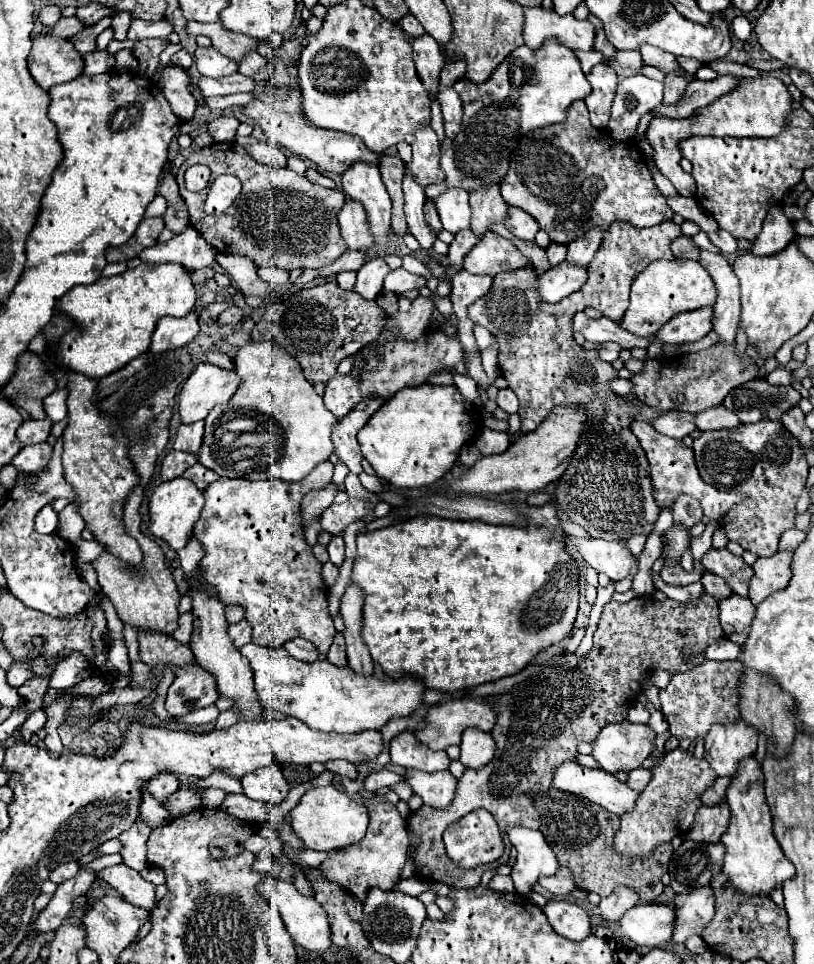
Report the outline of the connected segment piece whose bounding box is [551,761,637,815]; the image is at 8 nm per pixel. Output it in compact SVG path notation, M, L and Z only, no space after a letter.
M565 761L555 767L551 787L585 797L615 815L623 815L633 809L637 799L637 793L625 783L617 781L615 775L585 767L575 761Z

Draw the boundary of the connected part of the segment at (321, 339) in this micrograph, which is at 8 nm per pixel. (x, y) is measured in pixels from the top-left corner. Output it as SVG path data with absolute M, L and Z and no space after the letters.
M329 281L313 289L303 289L281 303L273 303L253 329L251 339L275 341L301 363L311 383L325 383L345 357L359 353L379 337L381 315L383 309L375 301L365 301L355 291L343 291L335 281Z

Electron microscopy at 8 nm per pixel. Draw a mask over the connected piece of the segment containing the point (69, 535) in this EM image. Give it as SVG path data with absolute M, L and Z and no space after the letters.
M69 503L61 513L59 513L59 527L57 535L61 535L65 541L75 543L81 539L85 529L85 521L77 515L77 503Z

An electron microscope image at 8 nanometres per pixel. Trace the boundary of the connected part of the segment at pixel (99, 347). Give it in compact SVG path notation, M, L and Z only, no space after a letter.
M141 263L119 275L99 277L97 283L77 285L65 293L55 307L77 325L57 343L57 363L87 377L101 379L149 351L151 335L161 317L185 317L195 309L195 301L197 289L191 273L175 263Z

